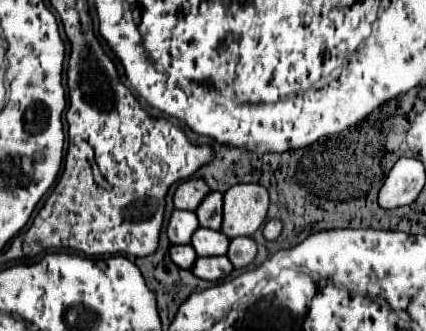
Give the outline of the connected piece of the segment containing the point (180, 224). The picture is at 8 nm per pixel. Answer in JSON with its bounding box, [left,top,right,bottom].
[167,209,199,245]

